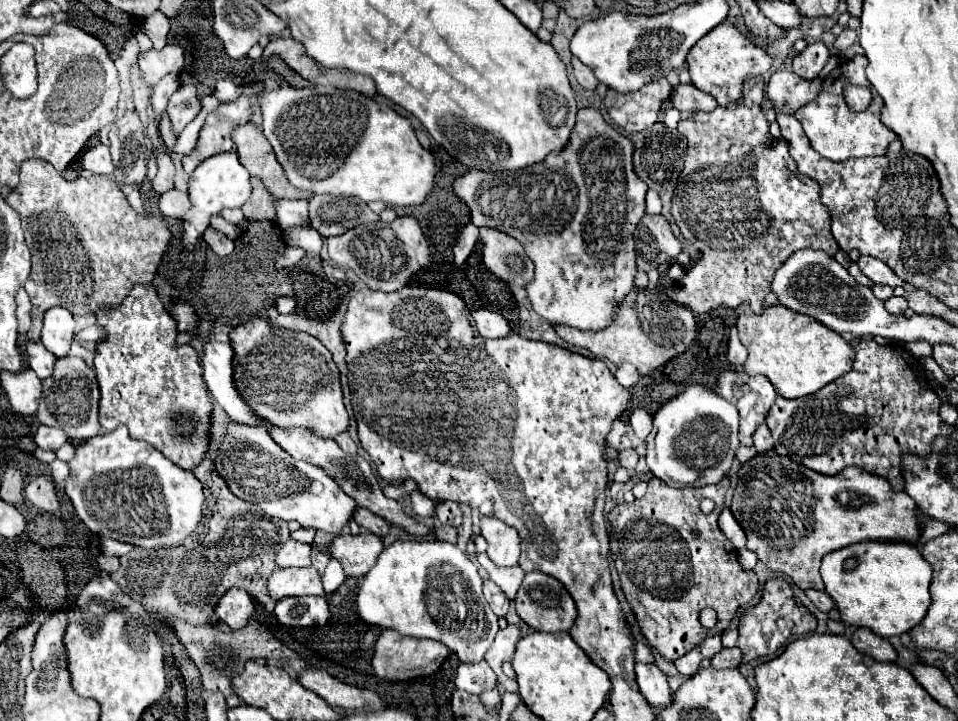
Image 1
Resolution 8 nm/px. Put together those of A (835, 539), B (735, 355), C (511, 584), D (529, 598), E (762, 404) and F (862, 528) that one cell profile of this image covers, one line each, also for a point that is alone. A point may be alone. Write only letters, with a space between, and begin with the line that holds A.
A F
B
C
D
E

